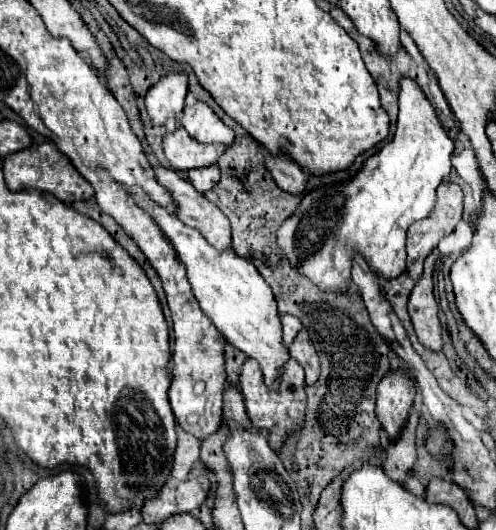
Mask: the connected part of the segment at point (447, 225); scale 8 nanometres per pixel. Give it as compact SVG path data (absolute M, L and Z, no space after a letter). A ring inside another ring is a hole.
M444 182L438 186L438 200L432 214L424 220L414 222L408 228L408 260L406 270L408 274L418 280L422 274L424 258L436 248L436 244L454 230L458 220L462 218L462 188L454 182Z

